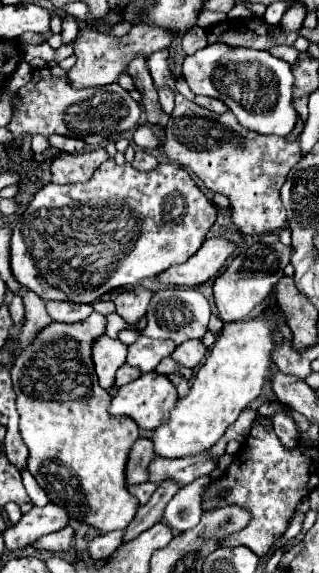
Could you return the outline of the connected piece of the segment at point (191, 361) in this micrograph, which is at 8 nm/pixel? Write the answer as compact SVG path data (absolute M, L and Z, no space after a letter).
M188 340L176 348L172 358L176 358L176 362L180 362L180 366L198 368L200 362L204 360L206 352L208 352L208 348L202 344L202 340Z

